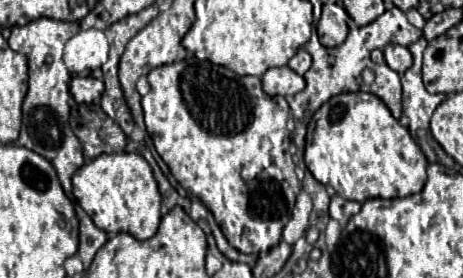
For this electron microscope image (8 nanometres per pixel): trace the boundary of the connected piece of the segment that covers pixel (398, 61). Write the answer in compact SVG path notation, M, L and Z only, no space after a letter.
M386 45L384 47L384 57L386 57L386 65L390 69L394 69L396 73L404 73L408 67L412 67L412 53L408 51L408 47L402 45Z

